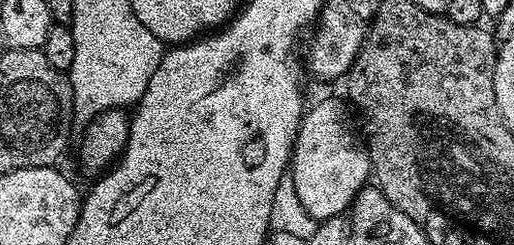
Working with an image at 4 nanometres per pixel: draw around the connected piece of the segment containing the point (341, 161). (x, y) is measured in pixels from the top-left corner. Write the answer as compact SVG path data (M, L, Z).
M323 100L306 109L295 133L293 155L289 161L289 178L301 206L316 218L346 213L372 175L368 149L359 141L351 116L339 104Z

